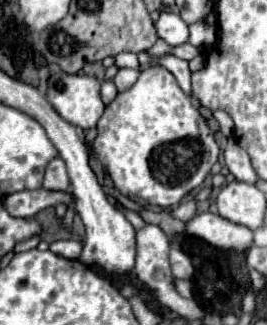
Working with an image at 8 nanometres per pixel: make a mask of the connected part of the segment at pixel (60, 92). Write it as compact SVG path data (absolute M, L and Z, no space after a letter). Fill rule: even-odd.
M53 72L47 80L45 98L55 112L79 128L95 128L105 104L99 96L101 82L93 76Z

